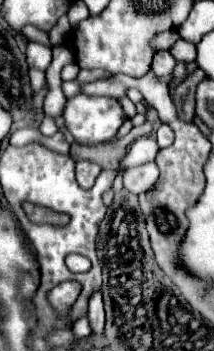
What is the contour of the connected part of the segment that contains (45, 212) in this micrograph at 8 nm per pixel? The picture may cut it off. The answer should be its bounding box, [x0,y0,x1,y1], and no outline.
[22,202,70,224]

